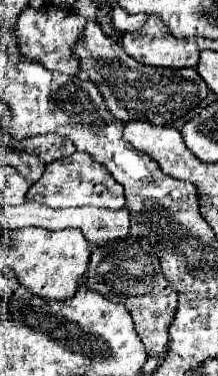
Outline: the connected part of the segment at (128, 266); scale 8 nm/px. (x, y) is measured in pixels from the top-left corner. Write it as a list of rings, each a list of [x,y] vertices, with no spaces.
[[[124,237],[108,245],[94,247],[84,287],[112,299],[114,303],[126,305],[134,319],[134,329],[144,343],[148,357],[160,357],[168,345],[168,327],[178,305],[178,291],[170,287],[168,279],[160,271],[156,251],[144,237]]]

